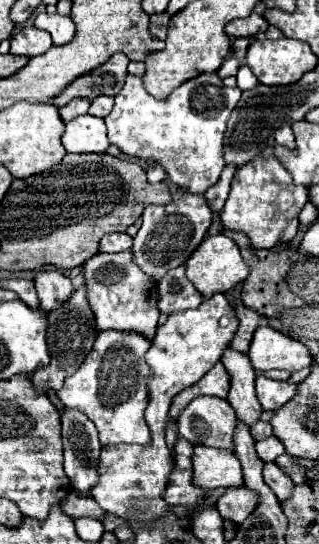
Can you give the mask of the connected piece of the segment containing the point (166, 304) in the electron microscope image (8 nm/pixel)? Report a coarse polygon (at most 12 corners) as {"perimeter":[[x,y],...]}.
{"perimeter":[[185,266],[157,284],[159,312],[197,308],[203,296],[185,276]]}

